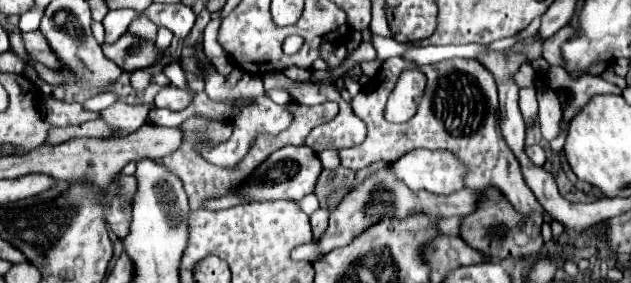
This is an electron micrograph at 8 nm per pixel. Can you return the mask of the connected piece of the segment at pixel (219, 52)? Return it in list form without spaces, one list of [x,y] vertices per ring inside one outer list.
[[[220,17],[212,19],[208,23],[208,27],[204,29],[204,55],[208,59],[208,63],[220,71],[220,73],[230,73],[234,67],[234,59],[222,49],[222,45],[218,43],[218,27],[220,27]]]

